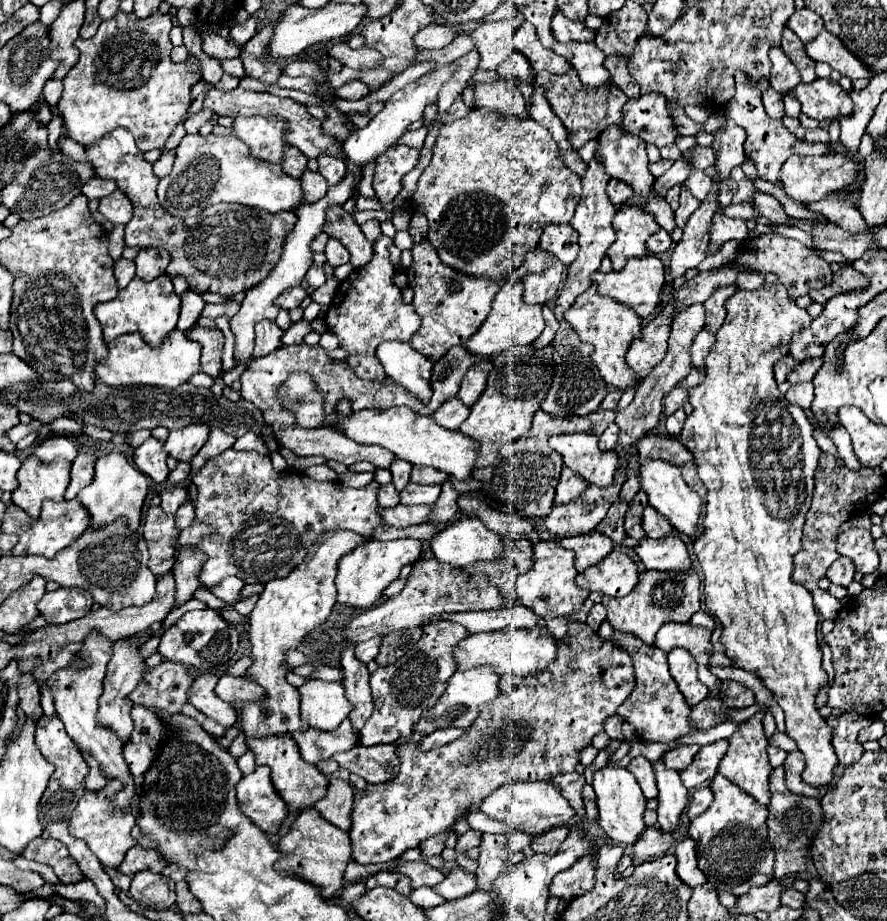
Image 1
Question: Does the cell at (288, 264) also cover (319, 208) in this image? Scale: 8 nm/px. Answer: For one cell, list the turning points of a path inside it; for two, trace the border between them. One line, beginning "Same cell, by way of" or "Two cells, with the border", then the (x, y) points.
Same cell, by way of (303, 236)

